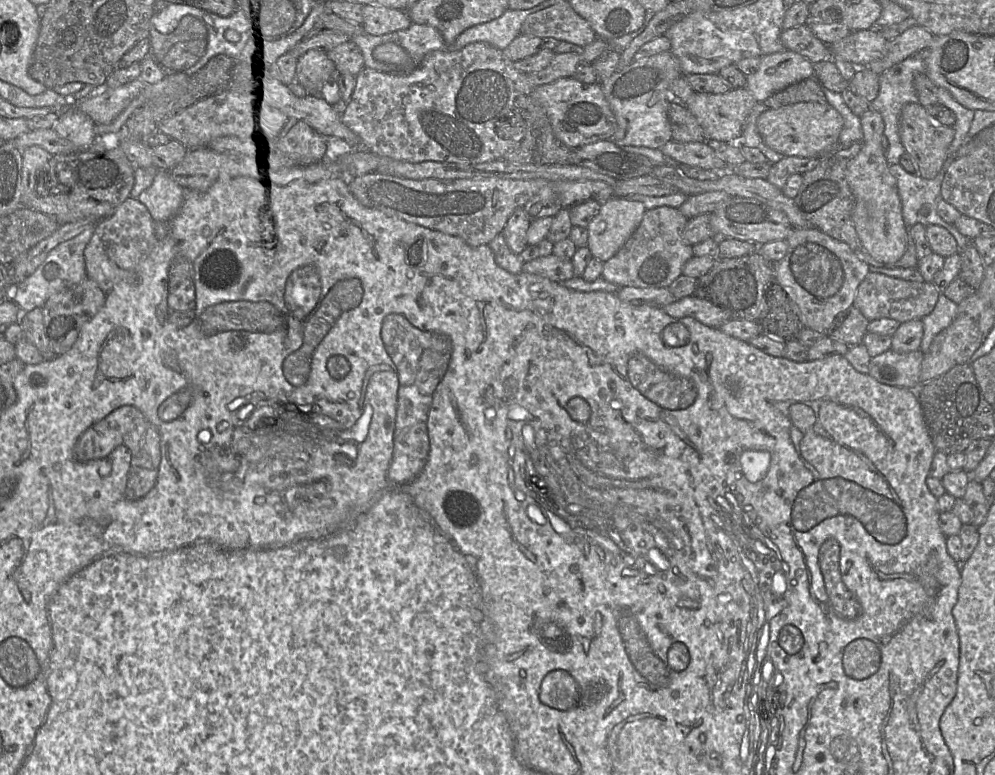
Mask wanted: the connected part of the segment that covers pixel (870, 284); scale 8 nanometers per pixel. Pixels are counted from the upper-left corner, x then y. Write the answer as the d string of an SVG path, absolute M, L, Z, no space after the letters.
M868 273L856 291L853 306L869 322L889 318L902 324L911 320L922 320L928 316L936 306L940 294L932 282L913 282L879 273Z

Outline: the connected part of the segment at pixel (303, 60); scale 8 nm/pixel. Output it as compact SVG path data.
M311 49L299 58L297 82L307 95L321 96L324 84L337 76L335 63L326 51Z

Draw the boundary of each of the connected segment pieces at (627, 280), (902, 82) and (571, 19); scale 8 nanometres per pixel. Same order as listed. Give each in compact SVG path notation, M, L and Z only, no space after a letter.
M660 206L646 210L631 237L612 258L603 263L602 278L618 287L668 288L682 274L685 263L693 257L692 246L682 240L682 232L688 220L678 208Z
M920 54L909 56L885 70L879 74L879 93L869 104L869 108L879 112L884 121L884 135L889 143L888 149L885 152L885 157L889 165L898 164L901 156L905 154L905 149L899 136L899 120L901 110L905 104L919 103L919 98L913 85L913 78L917 73L926 74L926 66Z
M561 1L528 15L520 34L552 37L581 48L597 38L590 24L574 11L569 1Z

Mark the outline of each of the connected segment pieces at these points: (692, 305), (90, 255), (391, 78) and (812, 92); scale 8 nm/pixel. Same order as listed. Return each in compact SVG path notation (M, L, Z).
M693 295L676 300L662 309L671 317L692 317L710 328L720 328L730 320L726 313Z
M135 198L121 203L112 216L97 222L84 250L87 277L98 284L105 294L120 282L135 283L136 269L157 244L154 220L147 208Z
M473 42L457 51L432 51L416 67L407 72L381 72L364 67L357 75L356 87L348 103L345 105L344 102L340 102L339 105L332 106L340 109L342 122L358 136L364 148L374 154L412 163L435 161L476 165L503 159L507 152L519 146L519 142L513 139L502 139L496 134L496 122L498 120L505 121L506 118L504 116L509 109L512 110L516 98L518 96L530 95L534 88L529 83L527 74L517 70L513 62L506 58L502 50L484 42Z
M811 77L773 93L763 104L767 109L778 109L800 102L826 102L820 85Z

